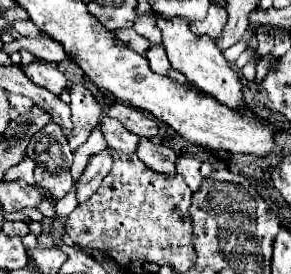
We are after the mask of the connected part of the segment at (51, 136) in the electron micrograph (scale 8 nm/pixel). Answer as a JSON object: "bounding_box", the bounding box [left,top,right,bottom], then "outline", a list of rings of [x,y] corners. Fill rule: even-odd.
{"bounding_box":[25,122,73,200],"outline":[[[49,122],[37,134],[31,136],[25,154],[37,164],[35,166],[37,184],[47,188],[55,200],[65,198],[73,188],[71,178],[73,154],[63,130],[57,124]]]}

